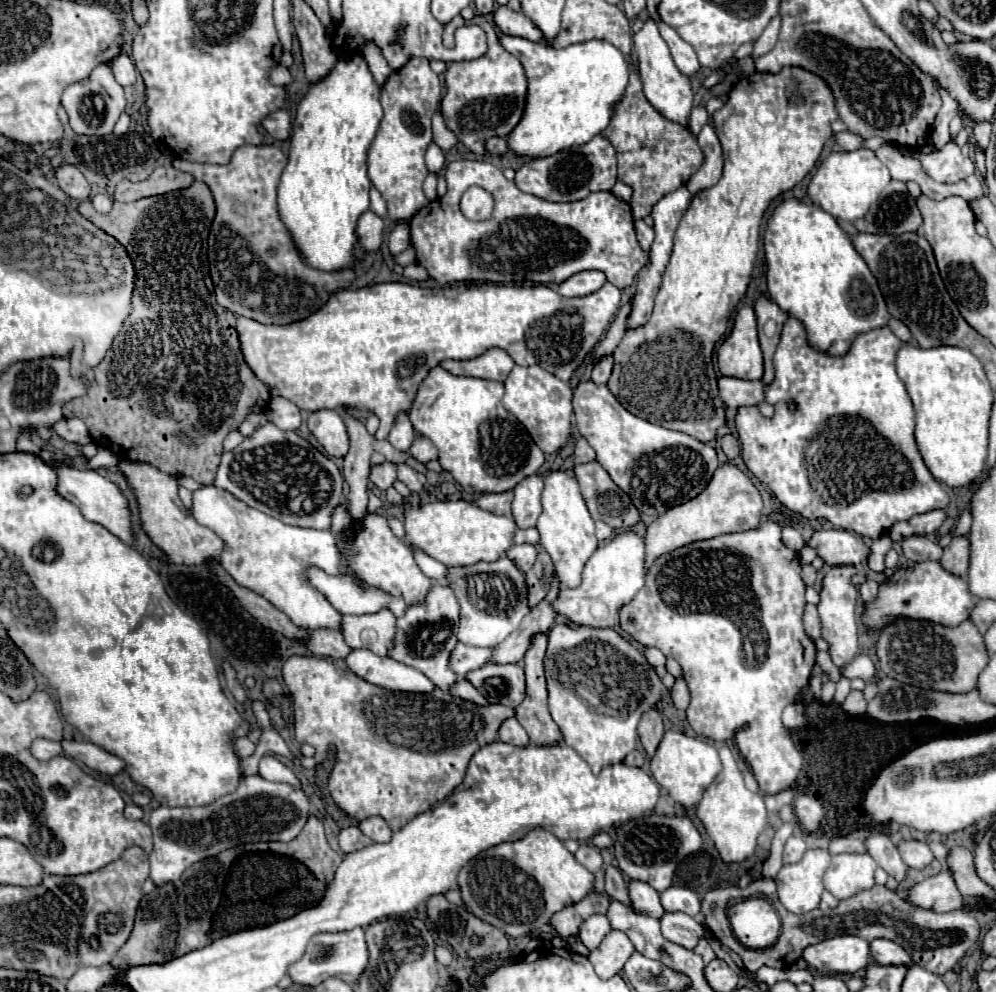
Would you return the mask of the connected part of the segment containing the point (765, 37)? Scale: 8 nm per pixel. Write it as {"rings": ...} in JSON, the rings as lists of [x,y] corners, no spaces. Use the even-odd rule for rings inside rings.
{"rings":[[[773,17],[773,21],[767,25],[767,29],[759,35],[759,39],[755,41],[755,49],[753,49],[753,57],[761,57],[765,53],[769,53],[777,41],[777,35],[779,35],[779,29],[781,29],[781,17]]]}

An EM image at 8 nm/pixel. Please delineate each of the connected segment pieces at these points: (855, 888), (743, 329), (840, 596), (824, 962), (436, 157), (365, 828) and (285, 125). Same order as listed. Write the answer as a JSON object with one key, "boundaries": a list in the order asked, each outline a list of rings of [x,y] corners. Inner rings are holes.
{"boundaries":[[[[869,853],[835,855],[831,859],[831,867],[823,877],[823,885],[837,899],[849,899],[875,885],[875,879],[873,879],[875,869],[877,869],[877,863]]],[[[743,305],[733,321],[729,337],[717,351],[721,375],[737,379],[761,379],[763,355],[757,341],[757,323],[751,305]]],[[[831,567],[823,577],[821,589],[821,603],[817,605],[821,621],[823,621],[823,639],[829,641],[831,659],[837,667],[845,667],[857,653],[857,619],[855,619],[855,603],[857,603],[857,589],[851,583],[851,577],[857,573],[855,567]]],[[[839,935],[809,945],[803,959],[821,973],[855,973],[865,969],[871,953],[869,941],[855,935]]],[[[433,143],[429,149],[427,149],[427,155],[425,155],[425,163],[427,163],[427,169],[429,173],[439,173],[445,165],[445,157],[443,157],[443,151]]],[[[369,817],[369,819],[361,821],[359,823],[359,829],[367,837],[371,837],[375,843],[389,843],[391,841],[391,835],[393,835],[393,831],[389,829],[389,825],[381,817]]],[[[277,109],[277,111],[269,113],[267,117],[261,119],[261,125],[271,137],[275,137],[279,141],[285,141],[289,137],[291,123],[289,123],[289,113],[285,109]]]]}

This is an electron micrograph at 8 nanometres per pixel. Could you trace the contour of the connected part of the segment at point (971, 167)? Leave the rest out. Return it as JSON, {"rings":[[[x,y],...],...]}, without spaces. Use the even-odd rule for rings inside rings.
{"rings":[[[951,137],[943,149],[933,155],[921,155],[923,171],[939,183],[959,183],[975,173],[975,163],[971,157],[961,153],[961,147]]]}

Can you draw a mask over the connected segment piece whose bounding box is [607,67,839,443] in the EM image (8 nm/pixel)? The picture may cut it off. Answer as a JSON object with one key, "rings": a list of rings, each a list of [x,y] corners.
{"rings":[[[785,67],[775,75],[757,71],[731,87],[727,103],[713,113],[713,125],[725,155],[723,177],[717,185],[693,195],[691,205],[677,227],[671,261],[663,273],[663,283],[657,291],[649,321],[637,329],[627,329],[613,351],[615,367],[607,387],[627,411],[661,427],[687,433],[703,443],[715,439],[717,429],[725,423],[725,405],[717,395],[713,347],[725,333],[729,319],[751,281],[759,249],[761,217],[769,207],[769,201],[779,193],[793,189],[815,167],[825,141],[833,135],[831,121],[835,119],[839,119],[839,115],[827,81],[801,67]]]}

